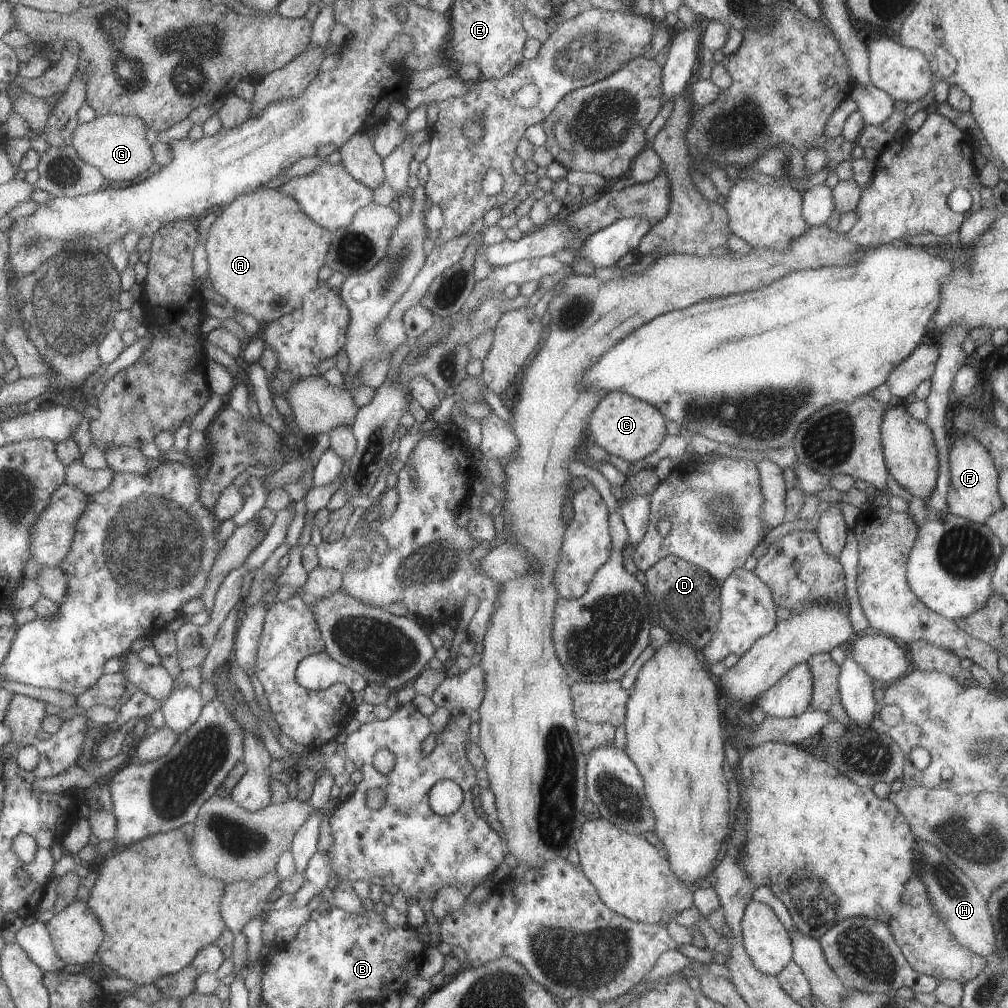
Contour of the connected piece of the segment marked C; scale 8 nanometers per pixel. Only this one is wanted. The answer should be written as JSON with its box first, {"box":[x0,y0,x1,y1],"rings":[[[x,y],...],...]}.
{"box":[587,391,666,464],"rings":[[[613,391],[603,395],[593,409],[587,434],[590,441],[606,450],[609,455],[633,464],[659,448],[666,435],[665,423],[665,417],[653,405],[624,392]]]}

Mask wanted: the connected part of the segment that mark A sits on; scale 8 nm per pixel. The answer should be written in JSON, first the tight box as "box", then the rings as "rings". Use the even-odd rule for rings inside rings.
{"box":[205,187,332,325],"rings":[[[260,187],[257,192],[241,195],[235,202],[232,202],[230,205],[228,204],[222,210],[216,212],[210,218],[207,227],[206,235],[208,239],[205,243],[205,249],[207,252],[207,261],[209,262],[208,279],[215,291],[221,294],[227,300],[228,304],[237,308],[237,310],[253,316],[261,325],[276,321],[278,318],[291,314],[295,309],[301,308],[301,306],[304,305],[307,294],[317,288],[317,272],[319,272],[319,268],[323,266],[323,258],[326,257],[332,242],[332,231],[319,226],[317,222],[303,210],[301,203],[297,199],[282,193],[282,190],[277,187],[274,189]]]}

